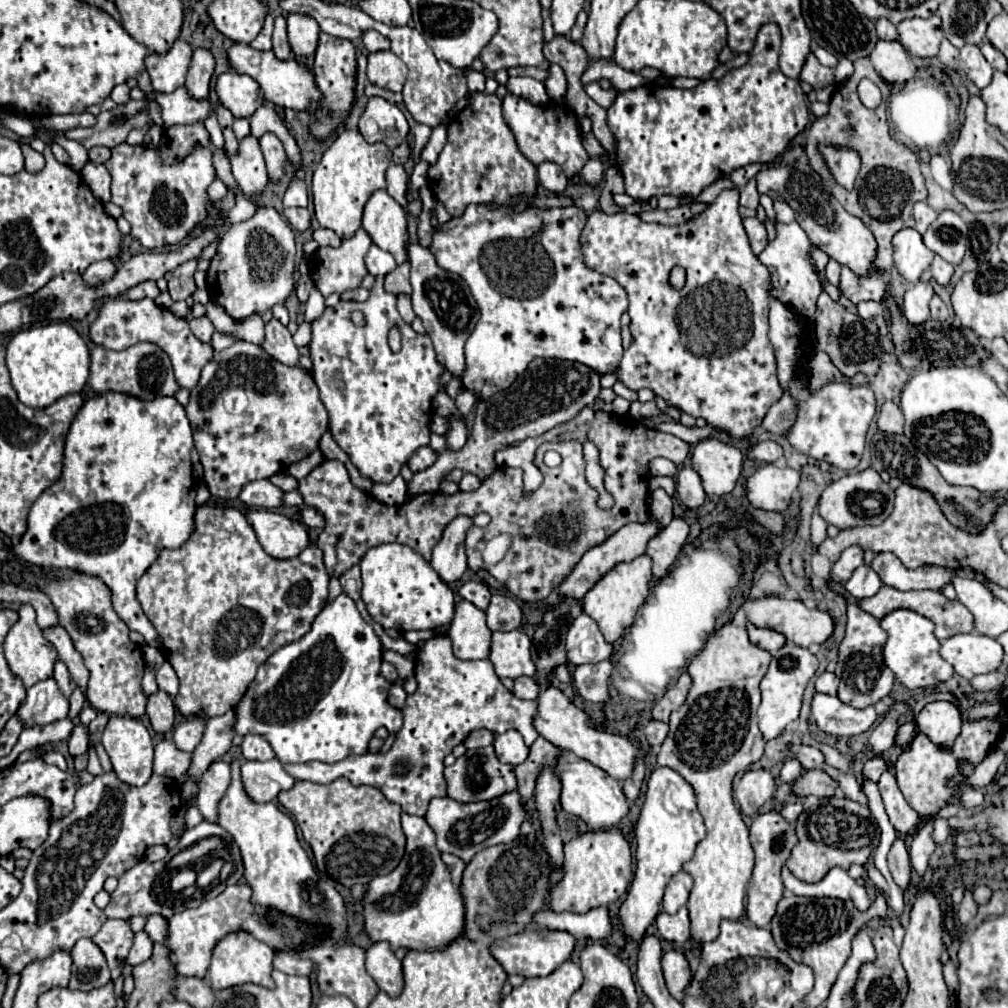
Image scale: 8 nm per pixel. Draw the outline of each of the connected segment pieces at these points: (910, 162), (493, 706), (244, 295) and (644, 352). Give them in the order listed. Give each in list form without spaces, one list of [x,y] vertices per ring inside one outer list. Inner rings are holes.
[[[860,58],[854,62],[854,74],[848,82],[836,86],[834,96],[830,100],[830,112],[824,118],[818,118],[810,130],[808,130],[808,138],[806,138],[806,156],[810,166],[822,176],[824,184],[830,188],[832,196],[854,216],[858,216],[866,228],[874,234],[876,238],[876,258],[872,262],[872,272],[870,276],[856,276],[850,268],[842,268],[842,276],[840,276],[840,290],[842,294],[852,302],[858,304],[862,300],[874,300],[874,302],[882,302],[888,288],[890,288],[890,274],[894,268],[894,260],[892,260],[892,236],[904,228],[906,220],[912,216],[912,206],[920,200],[926,200],[926,186],[924,186],[924,176],[920,172],[920,160],[918,156],[904,144],[892,140],[890,132],[888,132],[888,122],[886,122],[886,100],[890,96],[890,86],[876,74],[872,62],[868,58]],[[862,78],[870,78],[880,90],[882,90],[882,98],[884,102],[876,108],[870,110],[866,108],[858,94],[856,94],[856,86]],[[818,144],[826,144],[826,146],[838,146],[838,148],[846,148],[846,150],[856,150],[860,154],[862,160],[862,168],[860,174],[854,182],[852,190],[846,190],[842,186],[838,186],[838,182],[834,182],[834,178],[830,176],[830,170],[822,158],[822,154],[818,152]]]
[[[446,634],[434,636],[424,642],[416,658],[416,682],[418,688],[406,698],[402,708],[402,728],[396,734],[396,742],[386,754],[362,754],[350,756],[342,762],[306,762],[286,764],[286,772],[296,780],[310,780],[318,784],[330,784],[338,778],[348,778],[354,786],[374,786],[382,790],[388,802],[404,804],[404,812],[412,816],[424,816],[432,798],[446,796],[444,758],[452,754],[452,748],[462,744],[472,730],[488,728],[502,734],[510,728],[518,730],[528,746],[534,744],[538,732],[534,728],[536,702],[518,700],[506,690],[500,678],[494,674],[490,660],[468,662],[452,654],[452,642]]]
[[[260,208],[254,218],[246,222],[234,224],[224,238],[220,240],[214,258],[210,260],[210,268],[206,274],[208,280],[208,292],[210,300],[216,302],[230,314],[234,320],[246,320],[254,314],[262,316],[266,310],[270,310],[274,304],[284,304],[290,292],[294,290],[294,252],[296,252],[296,242],[290,224],[274,210],[274,208]]]
[[[722,190],[704,212],[690,222],[678,226],[662,226],[642,222],[636,214],[604,214],[594,210],[580,234],[580,246],[586,266],[600,274],[618,280],[630,298],[630,332],[632,344],[624,350],[618,366],[618,380],[638,392],[650,388],[664,398],[668,406],[678,408],[694,418],[704,418],[710,426],[730,436],[750,436],[766,416],[768,408],[782,396],[776,378],[776,358],[768,340],[768,302],[770,302],[770,272],[752,254],[748,236],[738,214],[740,190]],[[674,266],[684,268],[686,284],[674,290],[668,282]]]

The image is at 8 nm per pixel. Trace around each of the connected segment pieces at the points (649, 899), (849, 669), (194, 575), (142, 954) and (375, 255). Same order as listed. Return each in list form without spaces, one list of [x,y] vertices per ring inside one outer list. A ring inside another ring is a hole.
[[[656,768],[648,778],[646,800],[636,828],[636,872],[628,892],[626,902],[620,908],[620,920],[624,932],[640,940],[652,920],[658,916],[664,888],[670,878],[682,870],[682,864],[688,862],[694,854],[696,844],[706,836],[702,816],[696,806],[694,788],[672,768]]]
[[[856,602],[848,606],[848,626],[846,626],[846,636],[840,644],[840,654],[838,654],[838,666],[836,674],[840,678],[840,688],[838,688],[838,698],[850,706],[856,708],[866,708],[882,698],[886,698],[892,692],[894,686],[894,674],[892,670],[884,664],[882,658],[882,648],[886,644],[886,632],[882,630],[880,622],[866,614]]]
[[[198,506],[190,538],[178,550],[160,550],[154,564],[136,584],[138,600],[158,630],[162,650],[166,650],[166,658],[180,678],[180,690],[174,698],[180,714],[196,716],[204,712],[212,718],[226,714],[232,706],[236,706],[254,680],[258,666],[278,650],[278,644],[272,638],[272,628],[278,618],[296,610],[296,636],[306,634],[318,612],[324,608],[329,582],[330,576],[322,562],[322,550],[314,542],[308,544],[296,558],[276,560],[262,550],[242,512],[236,508]]]
[[[140,930],[136,934],[136,938],[134,938],[134,944],[132,944],[132,950],[128,954],[126,964],[134,966],[138,962],[144,962],[144,960],[150,958],[150,954],[152,954],[152,940],[150,940],[150,936],[144,930]]]
[[[372,246],[366,254],[366,268],[372,276],[386,276],[396,268],[396,260],[392,254],[380,250],[378,246]]]

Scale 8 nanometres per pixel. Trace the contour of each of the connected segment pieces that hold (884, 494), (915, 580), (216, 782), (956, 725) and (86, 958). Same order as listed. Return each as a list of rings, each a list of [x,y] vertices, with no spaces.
[[[866,468],[856,474],[846,474],[844,478],[832,482],[820,496],[818,500],[818,514],[828,522],[838,526],[840,530],[844,528],[854,528],[854,526],[876,526],[882,524],[894,508],[894,490],[880,478],[880,474],[874,468]]]
[[[890,552],[876,554],[872,568],[886,586],[896,590],[942,590],[944,586],[952,584],[954,578],[954,570],[940,566],[920,566],[916,570],[908,570]]]
[[[216,760],[200,778],[196,808],[200,810],[206,822],[218,820],[218,802],[224,798],[230,784],[230,764]]]
[[[932,702],[920,712],[918,726],[940,750],[950,750],[954,738],[962,732],[962,714],[950,702]]]
[[[82,938],[72,948],[72,978],[70,988],[92,990],[100,988],[110,980],[110,970],[106,966],[106,958],[102,958],[102,950],[94,944],[92,938]]]

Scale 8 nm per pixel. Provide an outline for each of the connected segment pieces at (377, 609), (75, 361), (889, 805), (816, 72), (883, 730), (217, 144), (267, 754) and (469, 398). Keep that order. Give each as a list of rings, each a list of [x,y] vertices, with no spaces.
[[[380,544],[370,548],[362,562],[362,590],[360,596],[366,604],[366,612],[374,622],[384,629],[396,628],[399,632],[408,630],[434,630],[448,626],[454,618],[454,592],[448,588],[434,568],[404,544]]]
[[[52,322],[40,328],[20,330],[6,348],[6,364],[12,386],[30,408],[46,408],[58,398],[80,394],[90,376],[90,352],[80,334],[66,322]]]
[[[886,770],[878,782],[880,786],[880,794],[886,806],[886,812],[890,816],[892,826],[902,834],[908,836],[916,830],[920,816],[908,806],[908,802],[904,800],[902,792],[898,790],[898,782],[894,782],[894,774],[890,770]]]
[[[812,52],[808,54],[806,64],[804,64],[802,72],[800,72],[800,80],[806,82],[806,84],[810,84],[810,86],[816,88],[816,90],[820,90],[820,88],[828,88],[828,86],[834,84],[832,70],[826,68],[826,66],[822,66],[822,64],[818,62],[818,58],[816,58]]]
[[[886,716],[886,720],[882,720],[874,730],[872,736],[868,740],[868,748],[874,756],[882,756],[884,752],[888,752],[894,744],[894,736],[896,736],[896,720],[892,720],[890,716]]]
[[[210,112],[210,116],[208,116],[208,120],[204,122],[204,126],[206,126],[208,134],[210,134],[212,148],[216,148],[216,150],[224,150],[224,154],[228,156],[226,146],[224,146],[224,136],[222,136],[222,130],[220,130],[220,126],[218,126],[218,122],[216,122],[216,114],[214,114],[214,112]]]
[[[248,734],[244,738],[242,756],[246,760],[272,760],[272,758],[276,758],[272,746],[260,734]]]
[[[460,392],[460,394],[456,396],[456,406],[458,406],[460,414],[464,414],[464,416],[470,412],[470,408],[472,408],[476,402],[478,402],[478,396],[472,394],[472,392]]]

